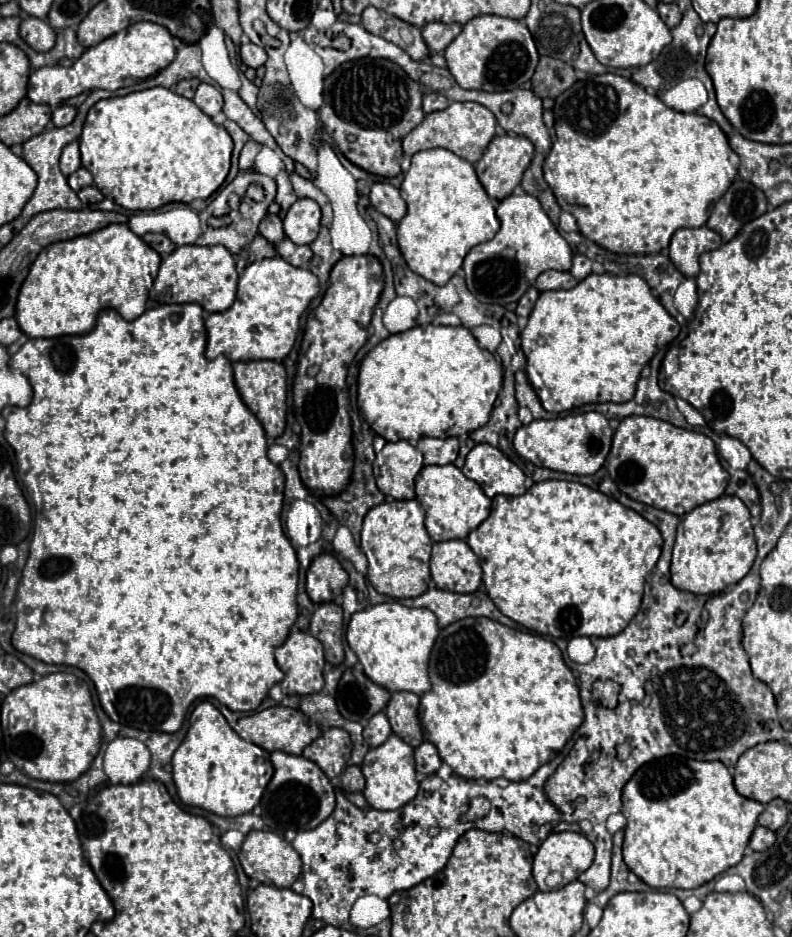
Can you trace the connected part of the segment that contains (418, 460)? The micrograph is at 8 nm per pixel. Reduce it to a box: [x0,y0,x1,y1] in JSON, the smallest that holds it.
[373,440,423,500]

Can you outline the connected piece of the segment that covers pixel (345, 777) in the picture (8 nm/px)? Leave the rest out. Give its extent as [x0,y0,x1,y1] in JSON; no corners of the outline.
[341,764,365,792]

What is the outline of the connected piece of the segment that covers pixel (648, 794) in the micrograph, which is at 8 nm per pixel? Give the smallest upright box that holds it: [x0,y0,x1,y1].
[621,756,765,889]

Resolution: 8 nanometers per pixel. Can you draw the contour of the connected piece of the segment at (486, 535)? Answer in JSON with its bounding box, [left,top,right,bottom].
[467,480,661,638]

